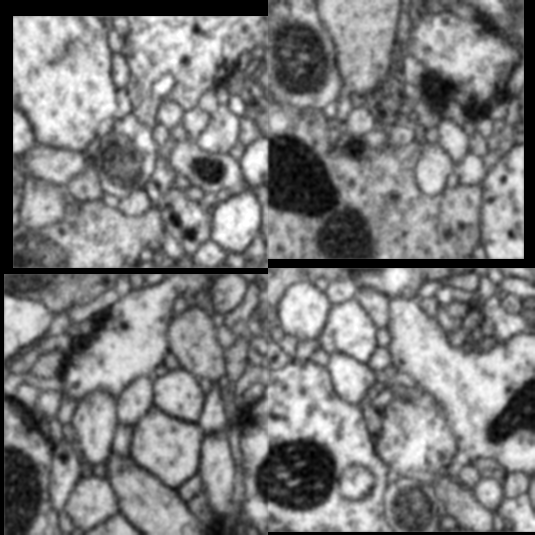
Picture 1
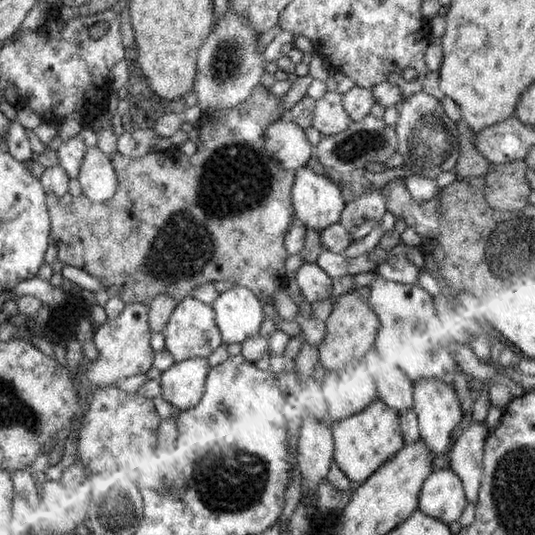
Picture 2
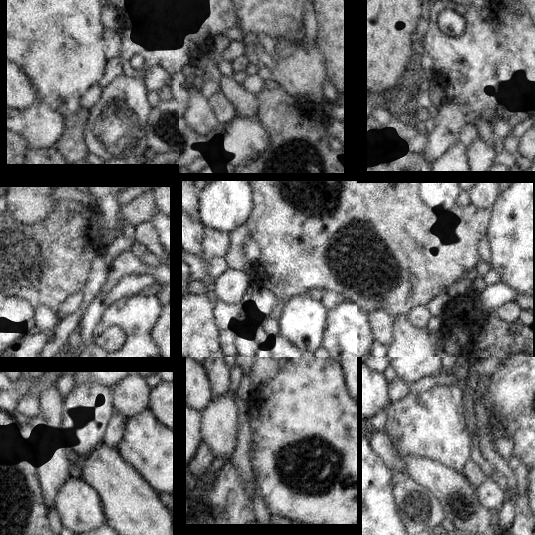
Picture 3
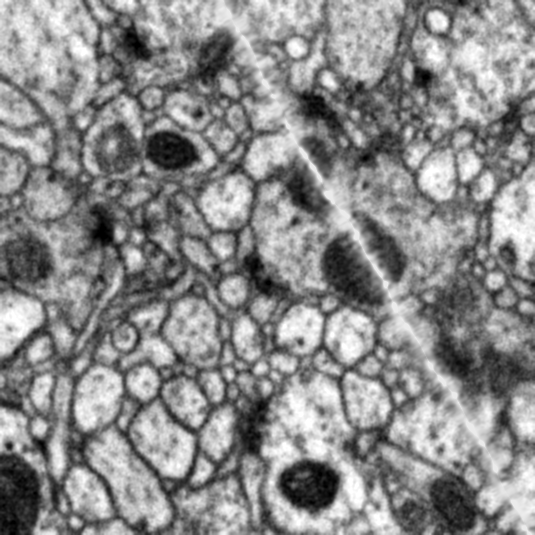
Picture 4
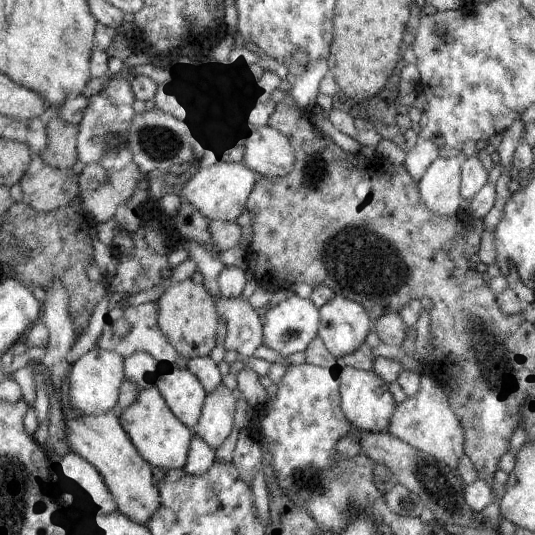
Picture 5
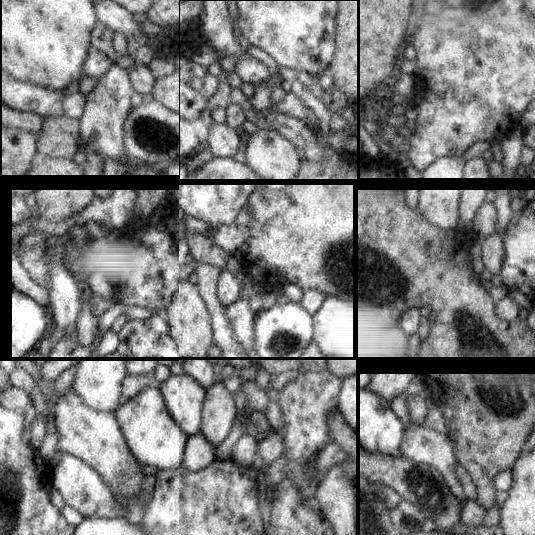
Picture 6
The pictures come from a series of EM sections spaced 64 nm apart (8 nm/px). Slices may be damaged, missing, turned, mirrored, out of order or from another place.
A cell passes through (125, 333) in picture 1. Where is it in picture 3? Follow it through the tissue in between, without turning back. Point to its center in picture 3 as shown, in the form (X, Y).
(135, 314)

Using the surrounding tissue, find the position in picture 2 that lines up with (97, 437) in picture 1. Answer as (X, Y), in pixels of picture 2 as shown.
(435, 433)

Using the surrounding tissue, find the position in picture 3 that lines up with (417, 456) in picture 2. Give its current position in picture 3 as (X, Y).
(105, 469)

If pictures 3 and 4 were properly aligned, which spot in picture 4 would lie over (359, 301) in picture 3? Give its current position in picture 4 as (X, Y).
(365, 304)

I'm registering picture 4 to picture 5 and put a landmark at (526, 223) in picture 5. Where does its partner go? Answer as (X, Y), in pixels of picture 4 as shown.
(522, 216)

